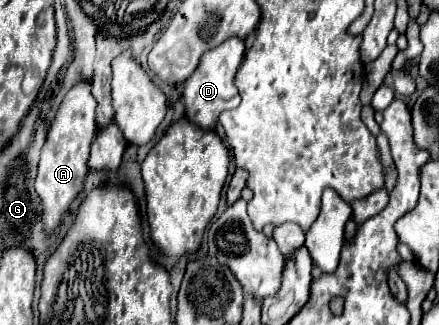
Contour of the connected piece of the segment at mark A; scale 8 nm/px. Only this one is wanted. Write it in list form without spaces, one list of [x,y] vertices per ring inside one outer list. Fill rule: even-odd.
[[[82,81],[80,85],[74,85],[66,97],[62,99],[56,117],[48,129],[46,143],[42,147],[38,175],[36,175],[36,193],[42,199],[44,207],[44,231],[50,235],[62,221],[62,215],[68,211],[70,203],[76,199],[76,195],[84,187],[84,177],[88,173],[88,153],[90,143],[96,135],[98,123],[96,123],[96,101],[90,93],[90,81]]]

